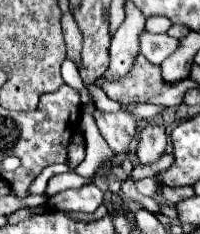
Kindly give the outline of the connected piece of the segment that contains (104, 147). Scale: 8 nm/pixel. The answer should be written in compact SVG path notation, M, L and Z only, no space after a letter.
M89 105L83 109L81 113L81 127L85 131L85 147L87 147L87 155L83 159L83 163L75 169L75 173L83 175L83 177L91 177L97 173L97 169L103 163L113 161L115 153L111 151L111 147L105 143L105 139L101 139L99 129L95 127L95 119L91 119L91 109L95 109L95 105Z

